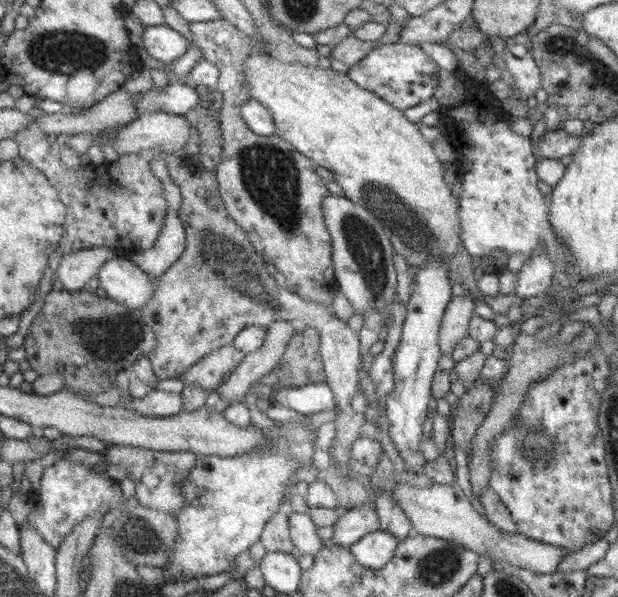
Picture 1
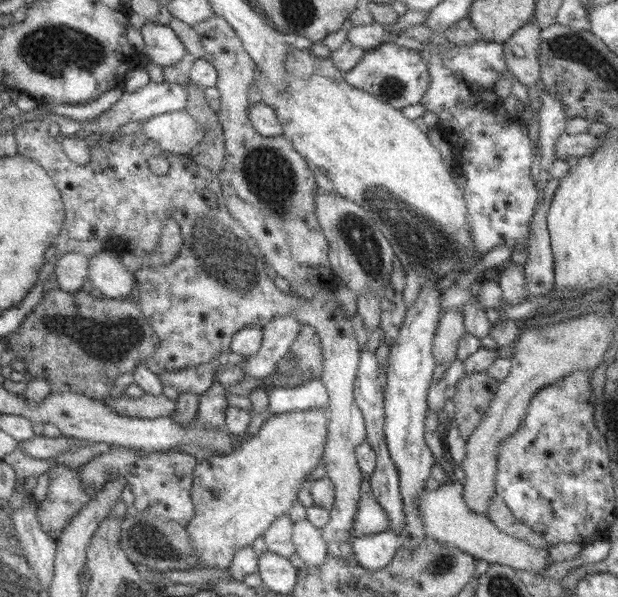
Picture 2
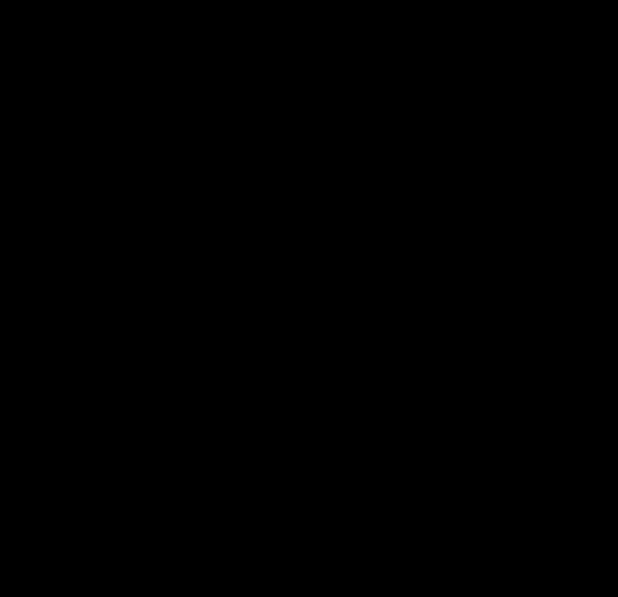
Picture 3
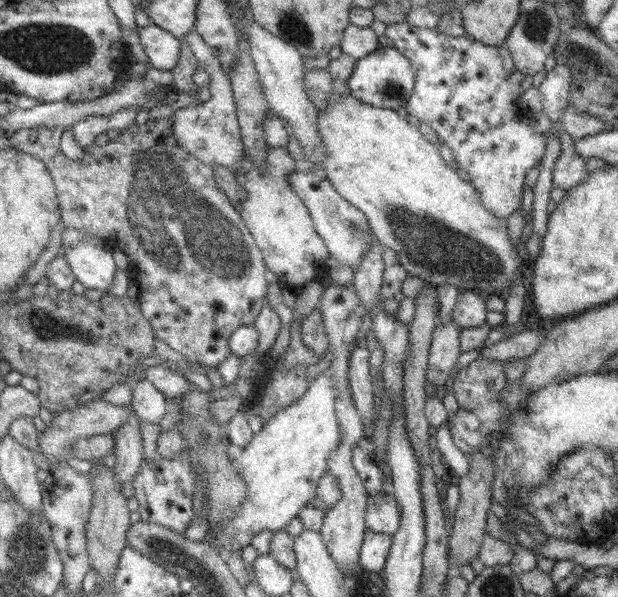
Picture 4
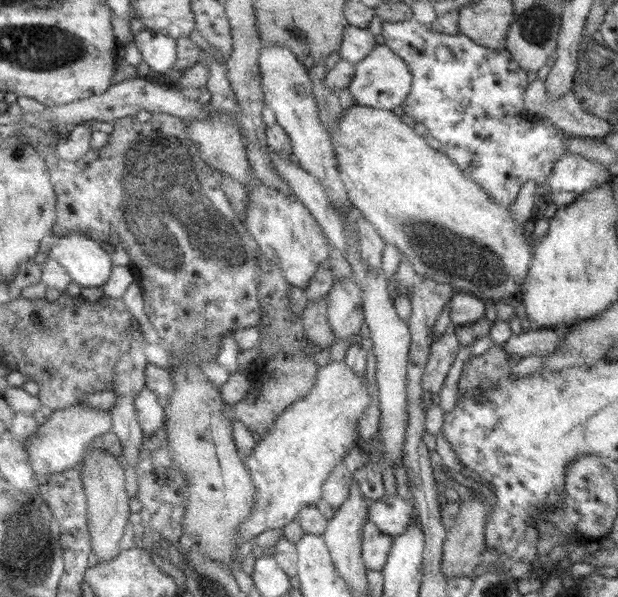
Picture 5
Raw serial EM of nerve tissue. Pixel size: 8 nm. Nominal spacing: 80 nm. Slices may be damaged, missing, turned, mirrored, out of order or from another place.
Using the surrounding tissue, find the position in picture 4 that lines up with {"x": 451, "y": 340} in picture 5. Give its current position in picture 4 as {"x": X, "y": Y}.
{"x": 451, "y": 340}

